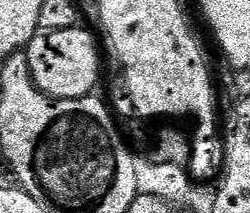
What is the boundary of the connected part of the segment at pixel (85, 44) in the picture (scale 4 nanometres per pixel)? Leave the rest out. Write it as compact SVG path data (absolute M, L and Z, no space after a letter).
M83 26L66 28L60 32L40 30L25 49L27 65L35 78L35 84L43 92L64 93L85 96L96 91L95 83L99 80L99 48L95 40L83 29Z

